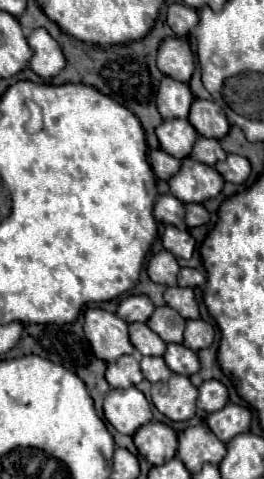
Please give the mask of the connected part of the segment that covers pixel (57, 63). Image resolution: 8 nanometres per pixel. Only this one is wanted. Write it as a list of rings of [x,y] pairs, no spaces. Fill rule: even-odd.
[[[42,27],[34,29],[28,37],[28,45],[32,49],[30,67],[40,77],[44,77],[44,79],[54,77],[66,65],[66,59],[64,59],[64,53],[62,53],[58,41],[54,41],[54,37],[50,37],[50,33],[46,33],[46,29],[42,29]]]

